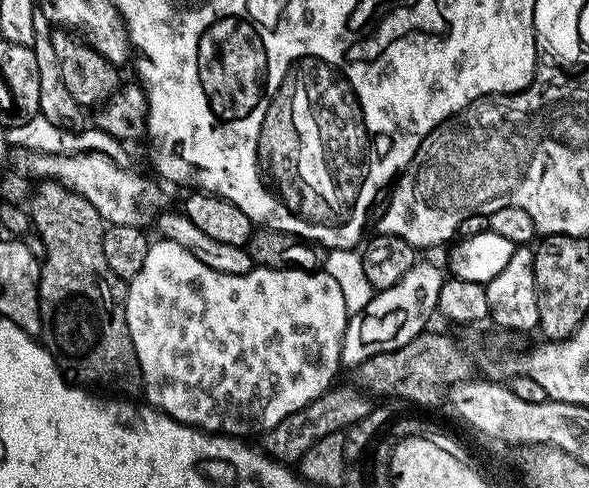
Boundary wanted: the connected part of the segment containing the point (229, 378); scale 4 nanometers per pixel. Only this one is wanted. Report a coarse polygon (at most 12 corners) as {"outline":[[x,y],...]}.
{"outline":[[151,240],[126,286],[145,400],[261,435],[335,384],[325,271]]}

